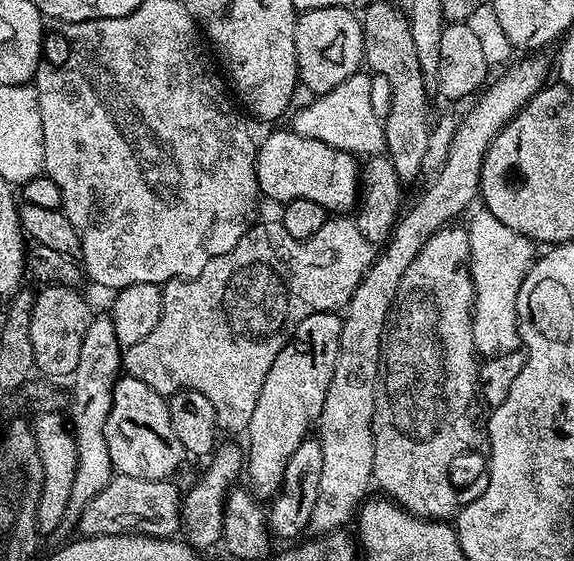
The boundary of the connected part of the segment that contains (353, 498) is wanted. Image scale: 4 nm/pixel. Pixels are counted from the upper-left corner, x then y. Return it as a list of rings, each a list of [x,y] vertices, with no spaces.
[[[538,57],[522,58],[526,59],[512,64],[494,84],[491,82],[477,96],[478,104],[467,113],[466,120],[454,132],[454,140],[442,170],[431,178],[434,180],[418,204],[410,212],[407,210],[400,221],[394,224],[388,242],[377,252],[374,262],[362,278],[362,283],[356,285],[350,302],[344,308],[336,369],[332,373],[332,381],[324,397],[324,409],[316,424],[322,468],[316,485],[316,505],[312,508],[308,526],[315,535],[345,528],[346,522],[355,518],[358,508],[371,494],[376,461],[372,421],[382,361],[382,331],[386,328],[386,318],[390,315],[396,289],[400,289],[400,277],[404,277],[404,269],[412,265],[416,253],[420,253],[428,237],[432,237],[439,227],[445,227],[451,221],[457,220],[454,218],[473,199],[479,198],[482,166],[490,142],[547,82],[544,60],[534,59]]]

